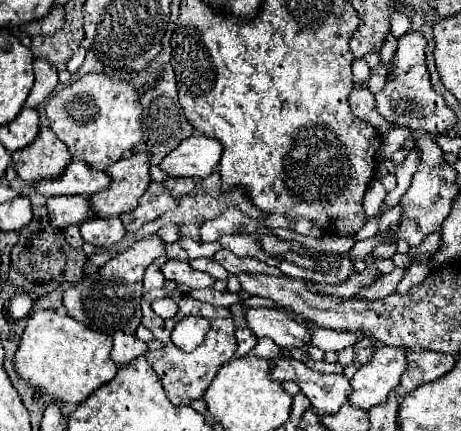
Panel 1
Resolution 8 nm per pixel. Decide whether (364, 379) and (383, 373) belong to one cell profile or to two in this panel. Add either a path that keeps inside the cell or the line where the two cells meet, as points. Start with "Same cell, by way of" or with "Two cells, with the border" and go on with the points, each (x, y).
Same cell, by way of (370, 378)

